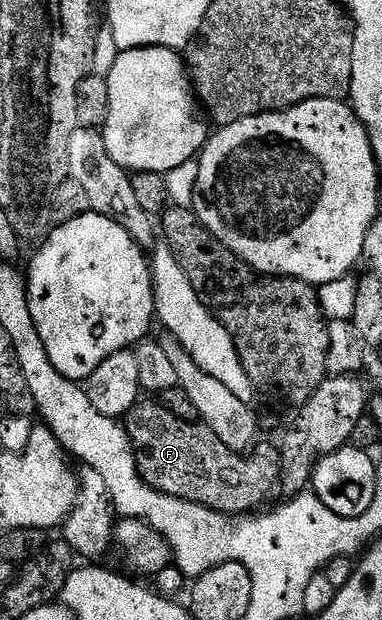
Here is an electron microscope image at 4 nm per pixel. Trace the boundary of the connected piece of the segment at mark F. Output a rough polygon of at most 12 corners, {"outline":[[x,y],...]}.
{"outline":[[160,401],[123,425],[151,488],[230,516],[278,489],[281,451],[232,450]]}

